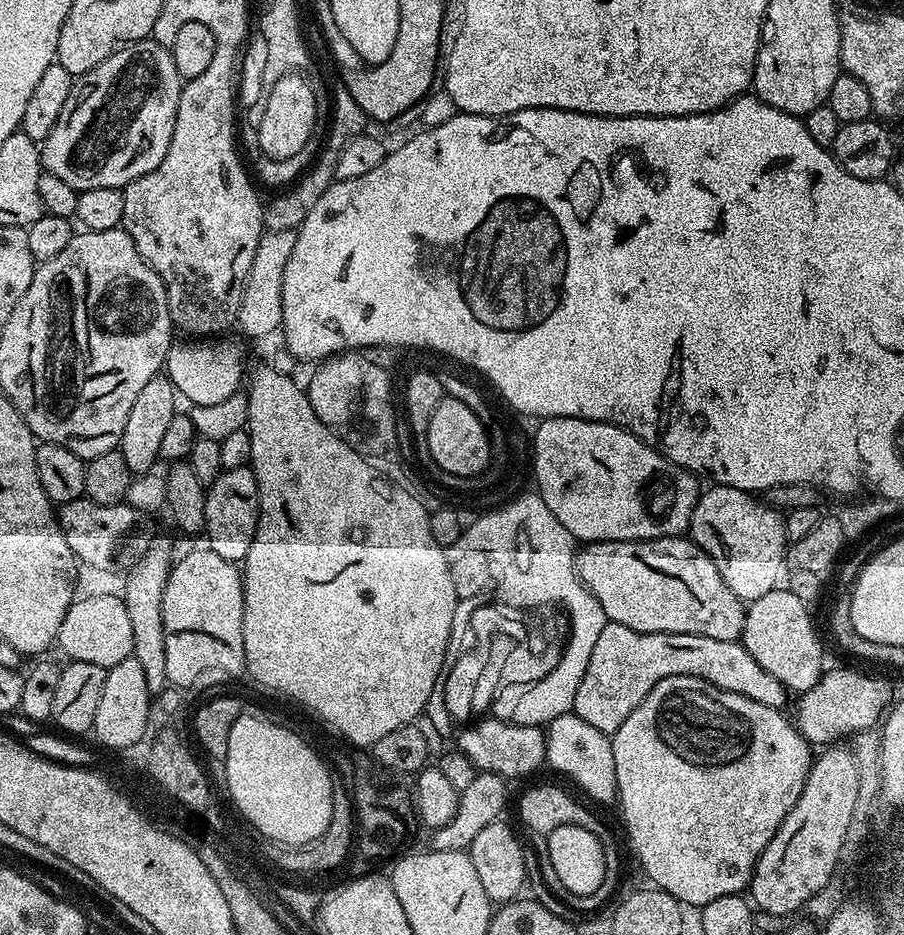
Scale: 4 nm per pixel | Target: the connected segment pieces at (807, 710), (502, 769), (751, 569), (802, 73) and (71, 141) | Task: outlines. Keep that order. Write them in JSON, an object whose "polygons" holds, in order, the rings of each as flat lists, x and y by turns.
{"polygons":[[[832,668,821,675,814,687,799,693,794,723,801,736,809,745,828,746,843,732,864,732,881,723,888,704,888,684,884,680,875,680,864,672,855,672,852,668]],[[487,718,481,725,466,729,458,738,457,751,471,761,477,771,495,773,506,780,524,776,546,760,546,732,543,727,518,725]],[[716,484,699,493,696,505,692,511,692,520,688,523,688,532,693,544,702,551,708,549,708,536,716,536,716,544,724,548,724,552,712,552,712,560,720,560,720,567,724,568,722,578,734,594,745,602,762,598,762,594,771,592,781,583,780,571,786,568,786,537,784,535,784,516,771,503,757,498,751,492,743,492,740,488,731,488,725,484]],[[765,12,760,33,760,49,751,87,759,99,780,112,805,117,810,110,827,104,834,82,842,74,840,62,840,14,837,12]],[[145,38,117,48,97,68,80,73,73,83,66,106,62,106,58,122,54,122,54,130,50,130,42,142,40,158,43,171,58,174,62,182,70,182,79,193,99,188,127,188,132,180,150,174,160,165,162,158,166,158,174,134,181,87,174,58,165,45]]]}

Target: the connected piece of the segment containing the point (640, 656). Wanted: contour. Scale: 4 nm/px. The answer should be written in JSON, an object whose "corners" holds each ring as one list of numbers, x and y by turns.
{"corners":[[607,623,598,642,594,642,594,650,590,654,590,662,586,666,586,674,582,674,582,682,578,686,578,694,574,698,572,712,585,722,590,722,594,730,602,730,609,734,616,732,626,718,641,702,650,694,650,690,658,682,662,682,671,676,697,676,708,680,714,686,718,686,727,692,742,694,762,706,770,706,779,709,784,700,786,689,770,670,762,670,758,662,754,662,751,654,745,650,743,643,734,640,719,640,718,638,706,638,691,636,690,634,674,633,639,633,638,630,630,630,630,626]]}

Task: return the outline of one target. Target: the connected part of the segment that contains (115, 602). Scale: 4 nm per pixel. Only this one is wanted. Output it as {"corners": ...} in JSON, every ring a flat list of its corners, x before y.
{"corners":[[119,595,84,596,81,600,80,597,73,599,66,618,62,618,58,648,72,660,94,662,109,669,132,656,133,638,134,630,130,630,130,614,126,614,126,606]]}

